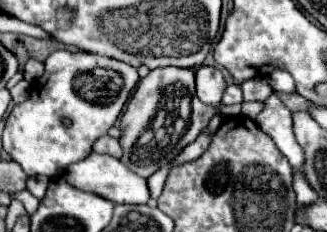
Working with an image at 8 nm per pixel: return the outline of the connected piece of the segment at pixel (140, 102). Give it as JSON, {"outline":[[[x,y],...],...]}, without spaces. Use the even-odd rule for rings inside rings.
{"outline":[[[171,66],[151,70],[149,76],[139,80],[135,94],[127,100],[127,108],[121,116],[121,138],[119,138],[119,144],[123,148],[121,162],[131,172],[137,172],[139,176],[149,178],[161,166],[169,164],[187,144],[191,144],[215,114],[223,114],[227,118],[239,116],[241,106],[211,106],[201,102],[195,94],[195,70],[171,68]],[[183,100],[191,102],[193,124],[191,120],[181,122],[179,108]]]}

